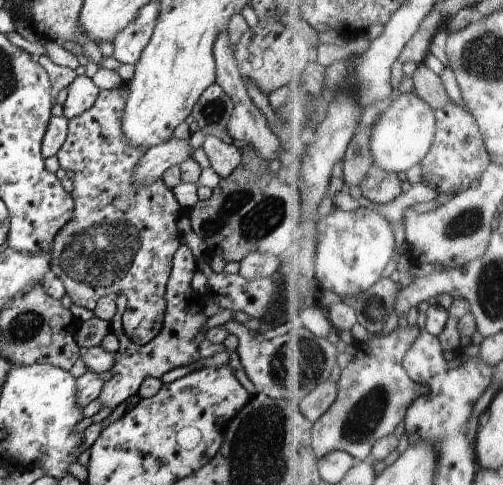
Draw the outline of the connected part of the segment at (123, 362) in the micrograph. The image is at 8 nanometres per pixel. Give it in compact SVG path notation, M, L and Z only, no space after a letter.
M184 242L178 247L178 250L173 256L173 267L171 268L171 273L167 282L167 312L164 319L164 324L162 330L159 332L154 340L151 340L148 344L139 345L136 344L129 336L126 336L124 329L124 312L125 308L128 306L127 296L122 294L116 296L117 309L115 310L114 316L109 321L110 332L114 333L119 340L119 347L115 351L115 357L113 360L113 365L111 368L112 376L109 380L104 383L104 388L98 396L98 402L102 405L102 409L110 408L114 411L118 408L122 402L126 402L128 398L138 394L139 388L143 385L146 378L155 378L160 380L164 374L168 374L170 370L174 368L180 368L180 366L186 366L196 363L201 359L201 352L199 348L201 346L202 340L206 339L206 332L204 331L204 326L206 326L207 317L204 315L204 300L205 295L198 292L194 292L190 283L192 282L192 276L197 272L197 262L194 253L190 250L190 247Z

